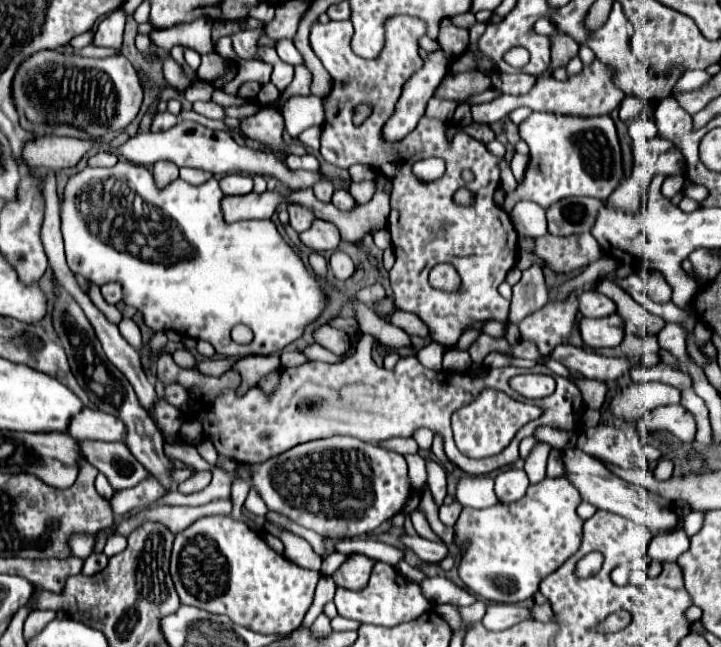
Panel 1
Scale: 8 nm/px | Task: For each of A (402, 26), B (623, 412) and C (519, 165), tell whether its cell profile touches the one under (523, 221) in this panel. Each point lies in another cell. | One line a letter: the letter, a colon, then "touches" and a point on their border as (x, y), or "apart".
A: touches (513, 224)
B: apart
C: apart

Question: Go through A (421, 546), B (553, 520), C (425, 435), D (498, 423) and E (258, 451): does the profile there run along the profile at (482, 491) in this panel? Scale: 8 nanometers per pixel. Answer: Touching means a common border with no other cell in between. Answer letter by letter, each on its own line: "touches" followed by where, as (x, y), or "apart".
A: apart
B: touches (481, 507)
C: apart
D: apart
E: touches (477, 475)

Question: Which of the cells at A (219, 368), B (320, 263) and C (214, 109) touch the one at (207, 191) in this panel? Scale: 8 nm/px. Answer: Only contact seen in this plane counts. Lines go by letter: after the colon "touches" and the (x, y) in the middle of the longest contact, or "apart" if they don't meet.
A: touches (225, 357)
B: touches (318, 277)
C: apart

